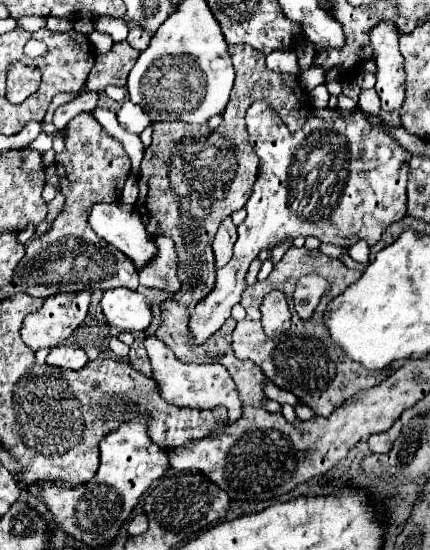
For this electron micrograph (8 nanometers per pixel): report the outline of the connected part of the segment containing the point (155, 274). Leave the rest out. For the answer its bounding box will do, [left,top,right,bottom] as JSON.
[139,236,181,292]

